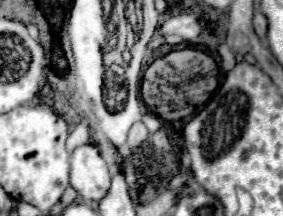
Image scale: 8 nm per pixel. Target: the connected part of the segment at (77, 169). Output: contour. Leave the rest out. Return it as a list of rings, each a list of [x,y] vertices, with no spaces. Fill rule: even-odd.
[[[94,143],[74,149],[70,163],[70,185],[82,199],[102,199],[110,187],[110,169]]]

